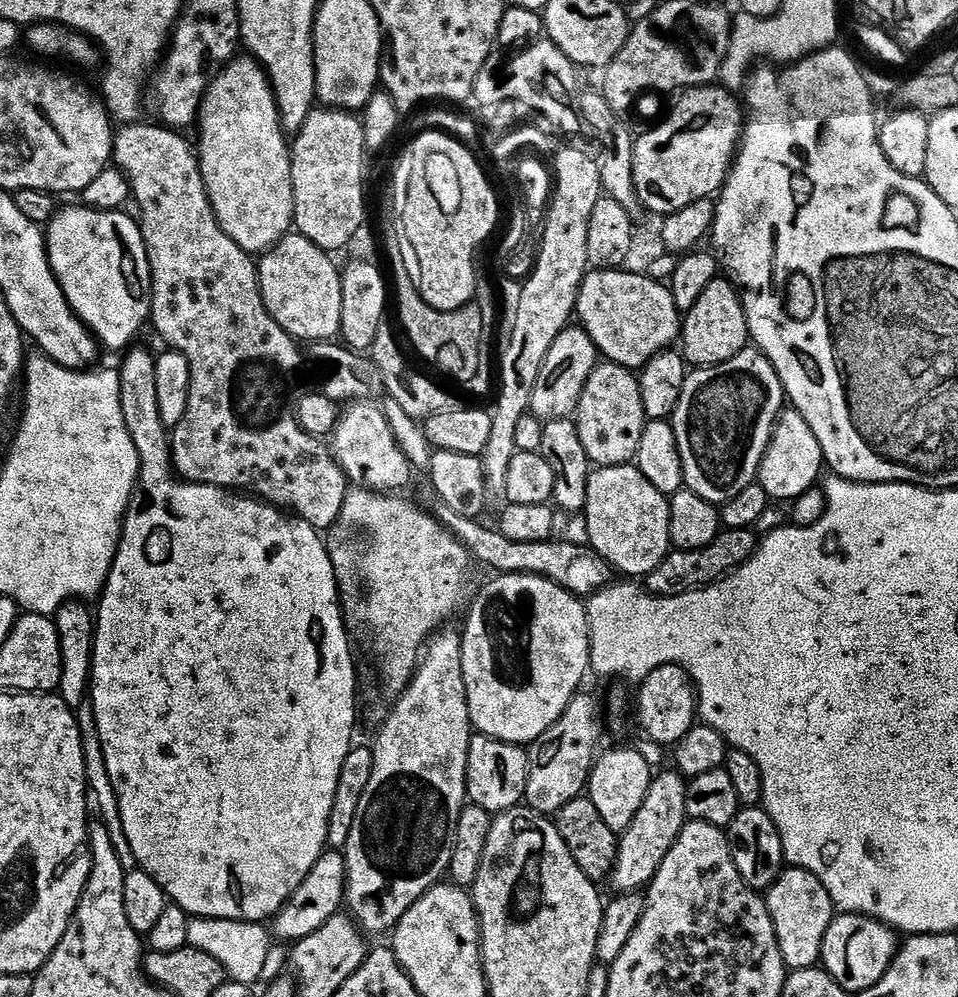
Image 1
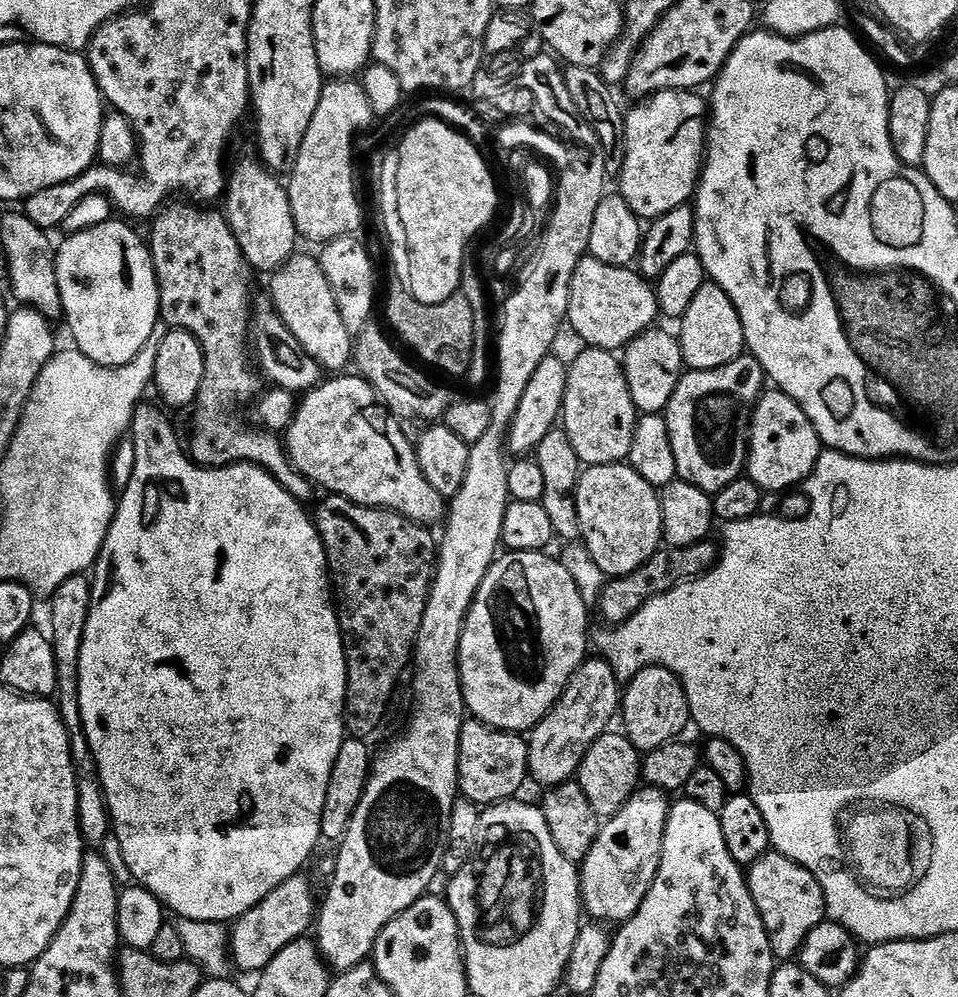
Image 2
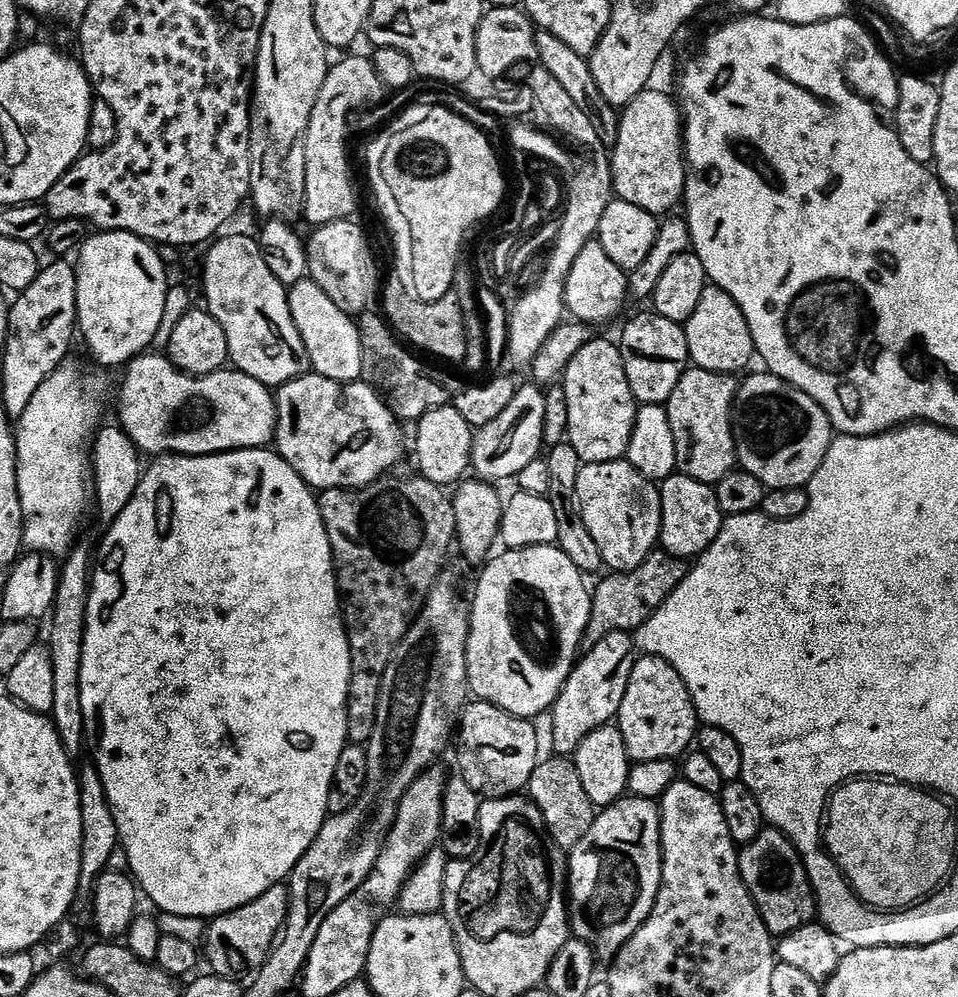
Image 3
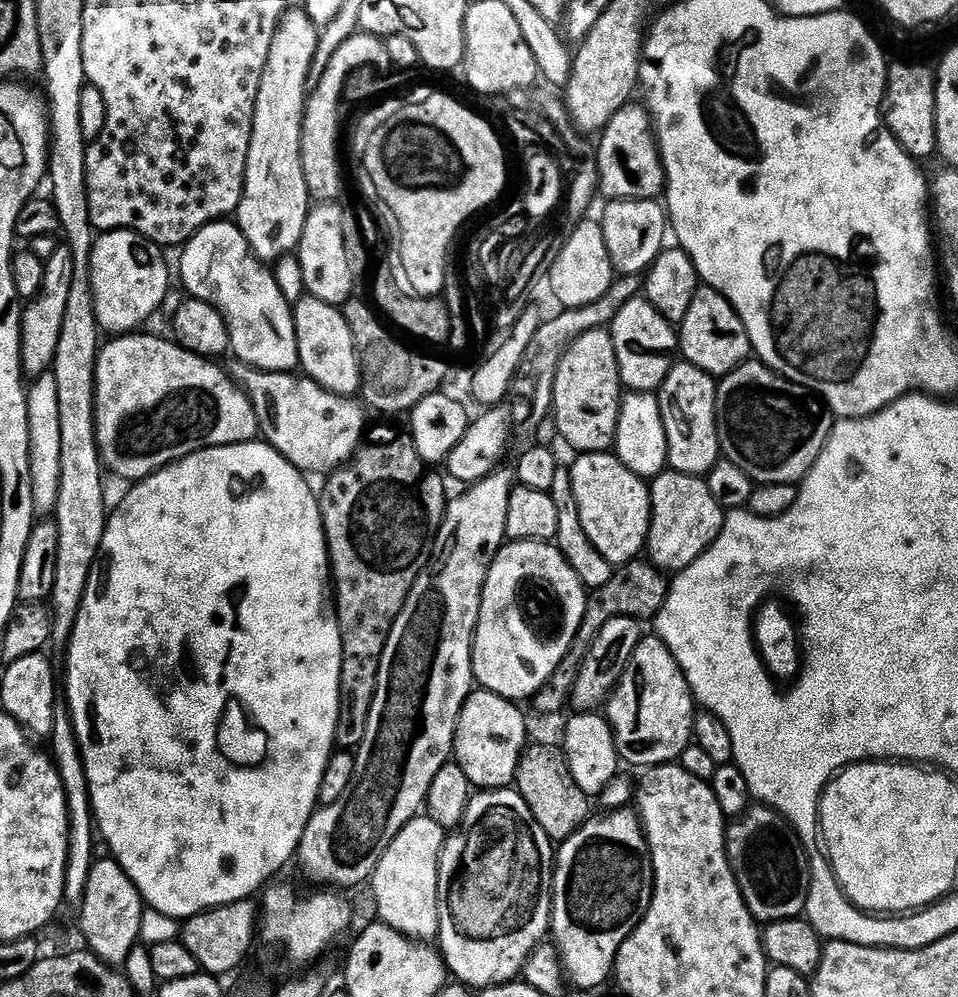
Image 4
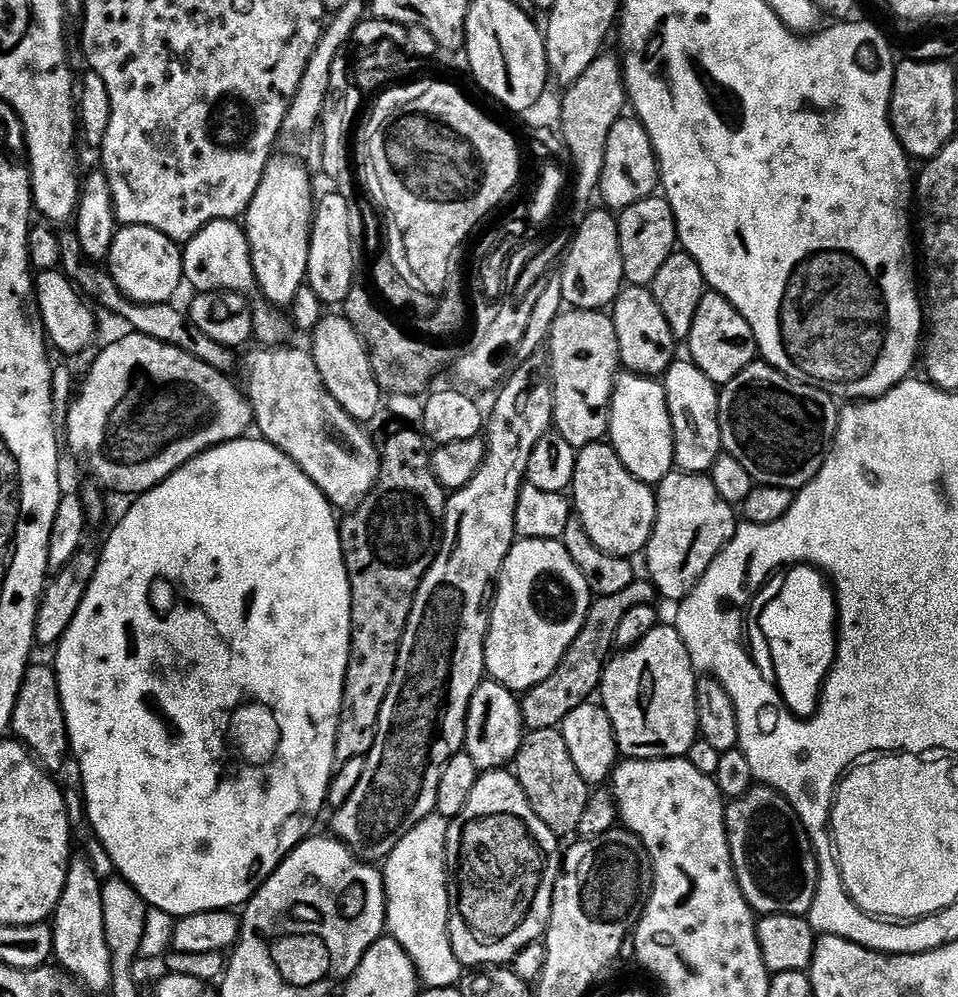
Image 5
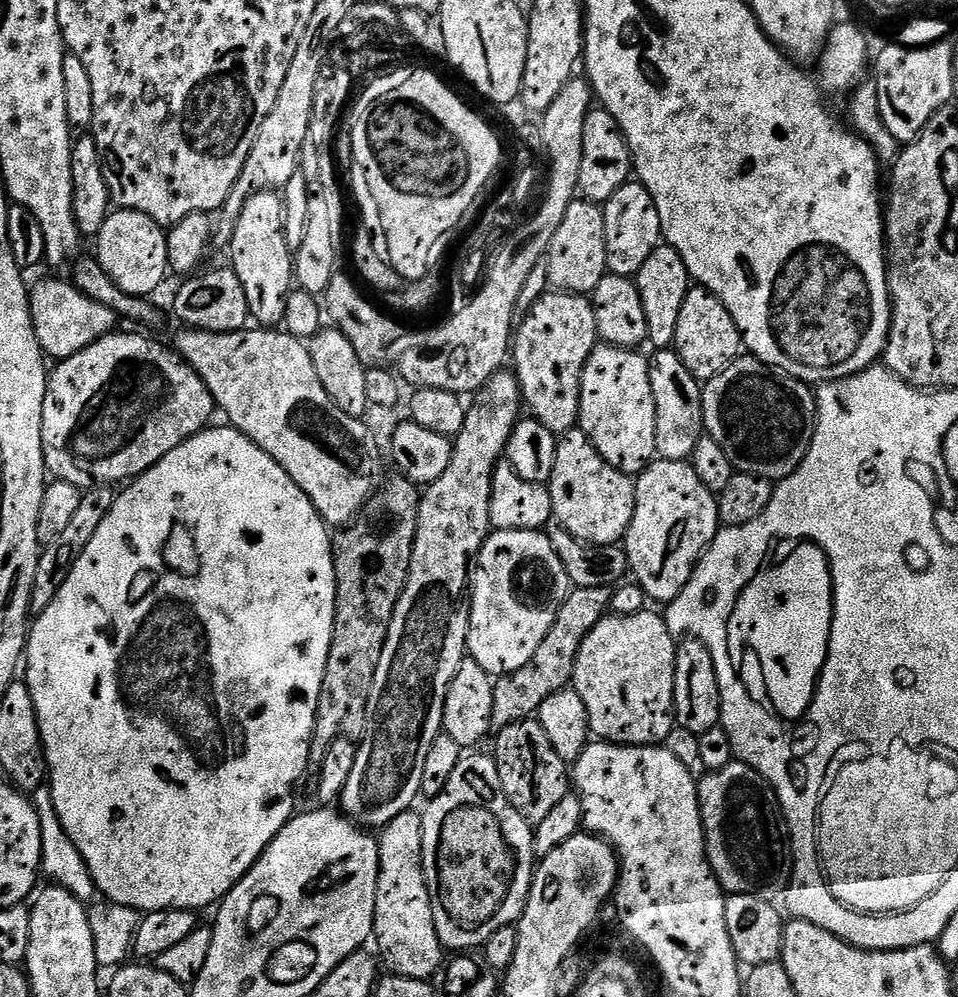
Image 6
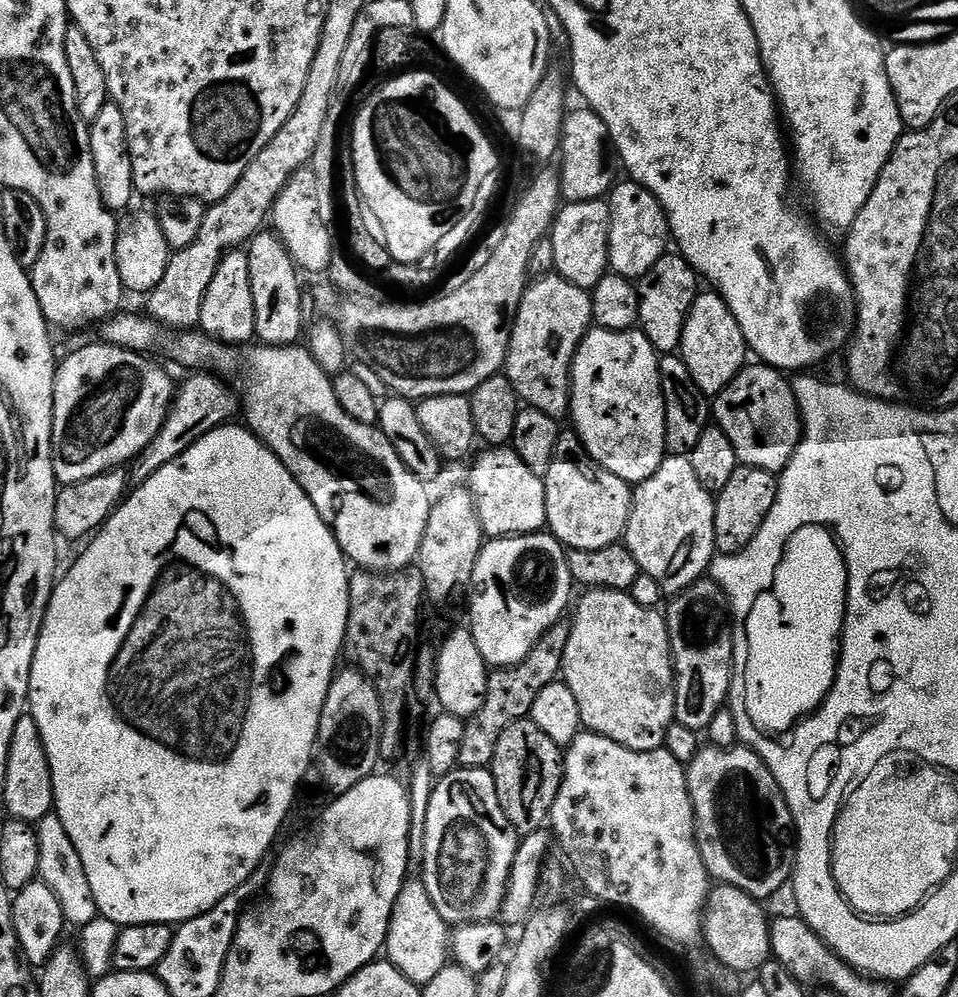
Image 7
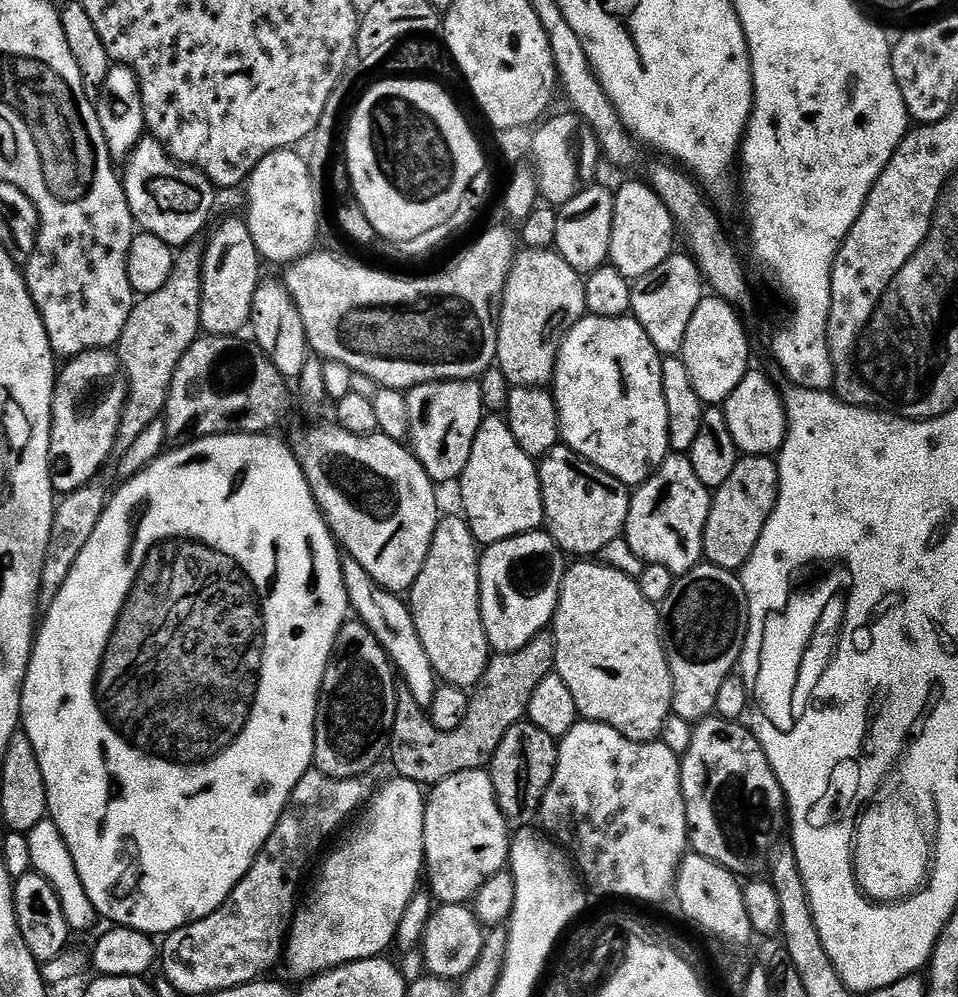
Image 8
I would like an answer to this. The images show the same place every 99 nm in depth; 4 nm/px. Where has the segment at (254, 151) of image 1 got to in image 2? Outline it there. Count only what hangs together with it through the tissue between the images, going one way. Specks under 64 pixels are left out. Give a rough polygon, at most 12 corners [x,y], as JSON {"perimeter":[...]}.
{"perimeter":[[259,159],[228,178],[226,215],[249,269],[297,255],[285,181]]}

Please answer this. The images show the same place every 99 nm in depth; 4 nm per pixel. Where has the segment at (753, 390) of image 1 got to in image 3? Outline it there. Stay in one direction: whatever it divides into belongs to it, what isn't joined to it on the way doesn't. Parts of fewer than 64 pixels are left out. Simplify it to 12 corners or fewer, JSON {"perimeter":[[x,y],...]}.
{"perimeter":[[697,367],[666,407],[676,467],[714,486],[737,467],[735,375]]}

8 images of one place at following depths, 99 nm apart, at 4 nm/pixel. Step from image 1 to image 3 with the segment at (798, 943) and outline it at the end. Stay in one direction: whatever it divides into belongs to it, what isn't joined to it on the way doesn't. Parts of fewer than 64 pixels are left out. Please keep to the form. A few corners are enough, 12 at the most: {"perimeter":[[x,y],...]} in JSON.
{"perimeter":[[765,827],[740,876],[773,937],[818,912],[800,851]]}

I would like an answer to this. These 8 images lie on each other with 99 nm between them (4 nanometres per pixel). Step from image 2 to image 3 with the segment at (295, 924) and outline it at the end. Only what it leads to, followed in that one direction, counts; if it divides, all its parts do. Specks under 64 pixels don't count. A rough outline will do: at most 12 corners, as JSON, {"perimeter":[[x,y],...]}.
{"perimeter":[[275,884],[211,917],[202,941],[213,973],[261,968],[288,919]]}

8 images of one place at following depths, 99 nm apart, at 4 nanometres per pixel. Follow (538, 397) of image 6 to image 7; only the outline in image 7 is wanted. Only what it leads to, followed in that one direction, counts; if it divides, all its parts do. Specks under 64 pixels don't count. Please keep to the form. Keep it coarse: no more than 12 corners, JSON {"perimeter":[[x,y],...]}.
{"perimeter":[[555,274],[524,290],[503,371],[529,409],[569,415],[592,298]]}

